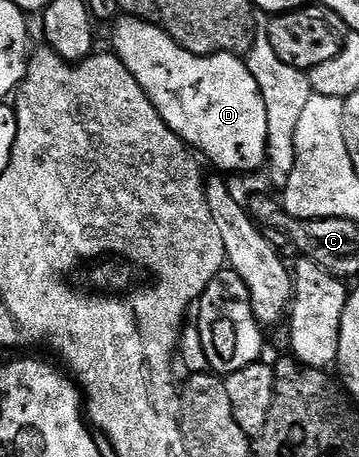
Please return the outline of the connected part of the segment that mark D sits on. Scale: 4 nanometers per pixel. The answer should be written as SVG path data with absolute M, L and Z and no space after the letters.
M120 16L114 22L116 57L129 67L133 79L141 83L141 91L153 103L153 107L165 119L169 128L180 139L187 142L196 154L208 157L216 165L218 172L251 173L254 169L267 165L267 116L265 99L257 87L257 79L247 70L247 62L242 56L234 57L234 52L212 53L209 57L198 57L196 53L185 51L158 24L142 21L136 17Z

